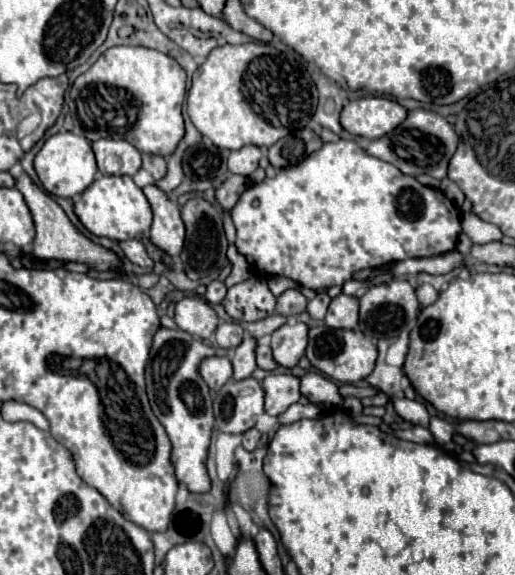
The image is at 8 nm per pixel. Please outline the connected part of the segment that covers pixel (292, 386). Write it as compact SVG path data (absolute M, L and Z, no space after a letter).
M269 374L261 382L265 390L265 412L271 416L283 414L291 404L299 402L299 378L289 374Z

